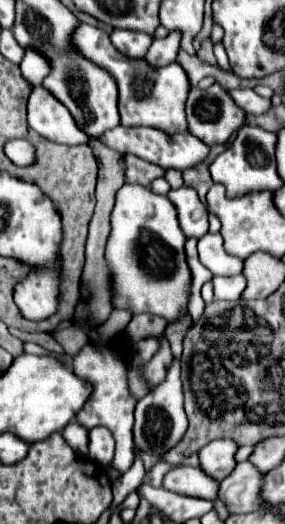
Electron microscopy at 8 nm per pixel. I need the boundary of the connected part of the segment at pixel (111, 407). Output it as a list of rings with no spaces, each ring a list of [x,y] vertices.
[[[85,345],[83,351],[79,351],[73,357],[73,373],[93,387],[89,399],[85,401],[85,407],[75,415],[75,419],[85,429],[93,429],[95,425],[105,425],[115,437],[115,457],[113,457],[113,463],[109,465],[109,469],[115,469],[119,473],[129,471],[129,467],[133,465],[133,435],[131,435],[131,429],[133,429],[133,409],[135,409],[137,401],[131,397],[131,393],[127,389],[125,359],[121,359],[117,355],[117,351],[111,349],[111,347]]]

